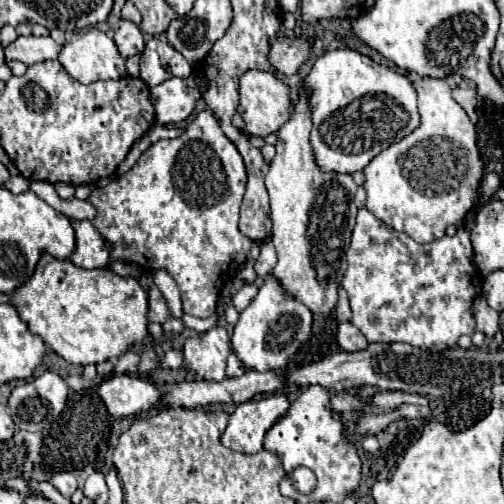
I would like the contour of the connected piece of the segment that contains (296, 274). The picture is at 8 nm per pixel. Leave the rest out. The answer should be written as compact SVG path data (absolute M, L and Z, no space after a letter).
M301 84L291 108L291 118L277 132L277 154L265 176L265 186L271 196L271 240L279 256L279 262L271 272L279 278L283 288L301 300L313 314L327 316L337 304L337 288L347 268L347 262L341 256L345 256L355 226L357 206L353 196L357 186L349 174L319 170L309 142L309 98L311 90Z

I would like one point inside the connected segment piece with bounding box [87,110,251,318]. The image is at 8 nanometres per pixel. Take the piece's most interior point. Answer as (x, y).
(177, 209)

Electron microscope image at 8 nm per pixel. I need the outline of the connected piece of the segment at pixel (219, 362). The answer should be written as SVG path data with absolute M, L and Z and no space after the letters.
M215 326L205 334L193 336L183 346L183 356L189 366L203 380L223 380L225 378L225 362L231 354L229 334L223 326Z

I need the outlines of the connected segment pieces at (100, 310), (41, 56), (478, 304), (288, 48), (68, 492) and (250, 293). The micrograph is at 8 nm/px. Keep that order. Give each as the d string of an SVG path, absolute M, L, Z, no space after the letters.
M51 254L39 258L33 276L11 292L11 304L21 320L27 322L31 334L43 338L43 342L73 364L99 364L111 356L121 356L129 346L141 342L147 336L147 294L135 278L121 278L107 268L85 270L69 260L57 260Z
M19 36L5 48L5 60L19 60L27 66L55 60L61 46L51 36Z
M483 296L475 298L473 316L477 322L477 330L481 330L485 336L493 336L499 330L499 312L495 312Z
M279 36L271 42L271 50L267 56L279 74L291 76L311 56L311 48L307 42L303 42L299 38Z
M65 470L57 472L49 482L51 482L65 498L71 498L73 492L77 490L77 480L75 480L75 476L73 476L71 472L65 472Z
M243 286L235 296L233 296L233 306L237 308L237 312L243 312L249 302L253 300L253 296L257 294L257 286Z

